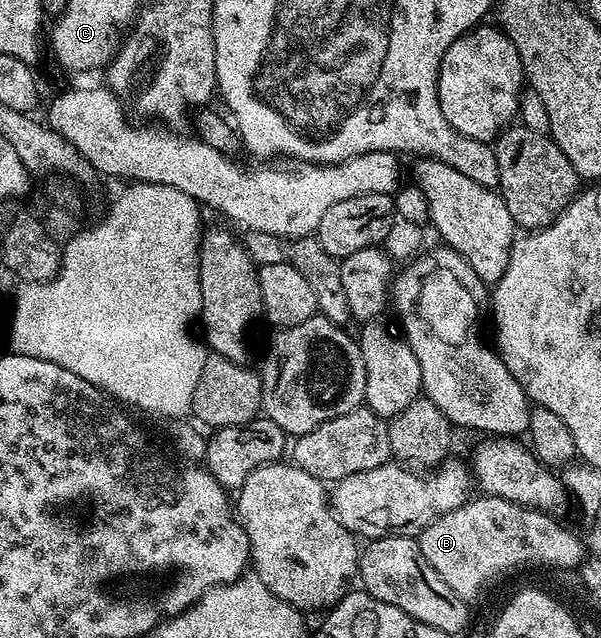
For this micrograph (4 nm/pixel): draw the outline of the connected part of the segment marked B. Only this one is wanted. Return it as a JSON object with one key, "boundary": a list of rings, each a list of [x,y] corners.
{"boundary":[[[474,496],[460,508],[432,520],[432,524],[420,531],[416,541],[424,552],[424,560],[436,568],[440,580],[470,604],[490,582],[498,581],[498,570],[514,566],[514,563],[541,561],[570,565],[581,562],[584,559],[581,540],[558,521],[557,517],[542,510],[521,506],[512,500]]]}

